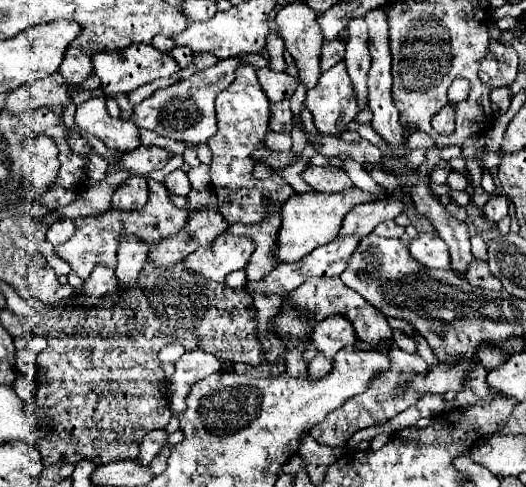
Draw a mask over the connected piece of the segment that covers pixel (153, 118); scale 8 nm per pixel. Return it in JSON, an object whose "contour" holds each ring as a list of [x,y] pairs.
{"contour":[[[241,55],[241,57],[223,59],[223,61],[215,63],[213,67],[207,67],[207,69],[195,73],[187,81],[177,81],[169,87],[157,89],[151,97],[147,97],[135,105],[131,121],[137,127],[155,131],[157,135],[167,137],[167,139],[175,139],[175,141],[189,143],[189,145],[207,143],[217,133],[217,117],[215,117],[215,105],[213,105],[215,97],[219,91],[223,91],[225,87],[229,87],[233,83],[233,71],[241,63],[251,63],[259,69],[259,67],[265,67],[269,61],[263,55]]]}

